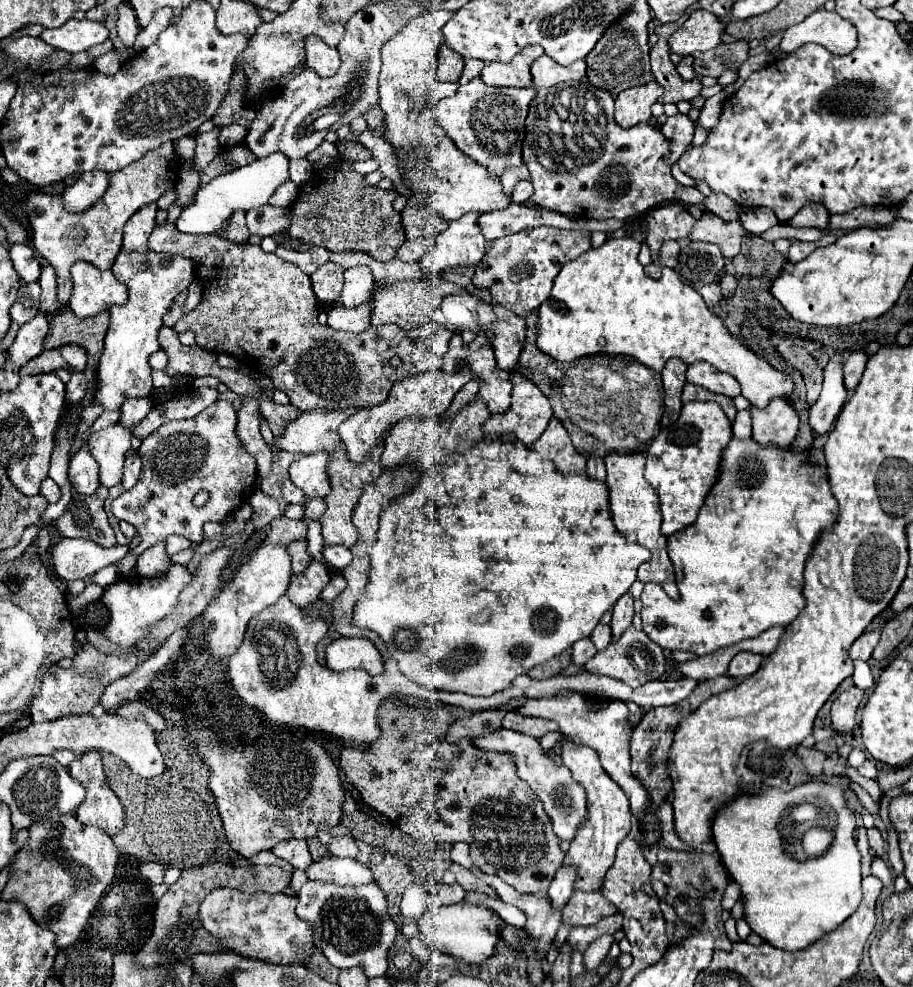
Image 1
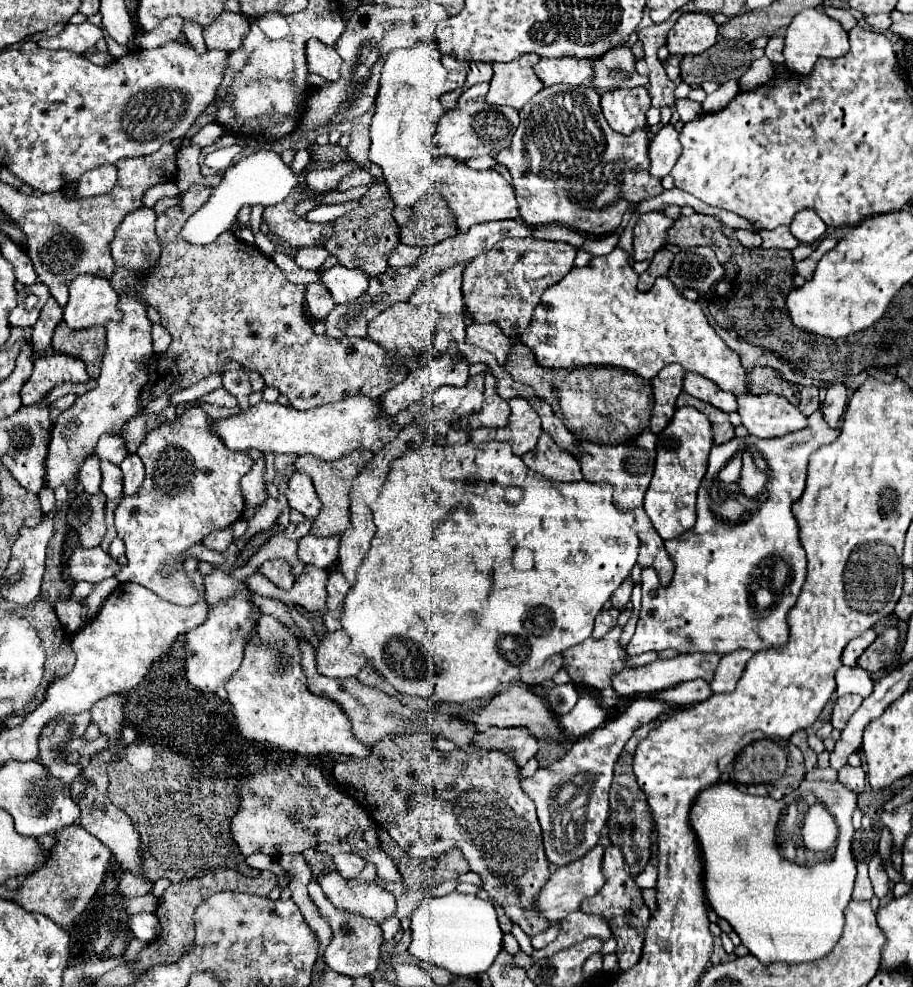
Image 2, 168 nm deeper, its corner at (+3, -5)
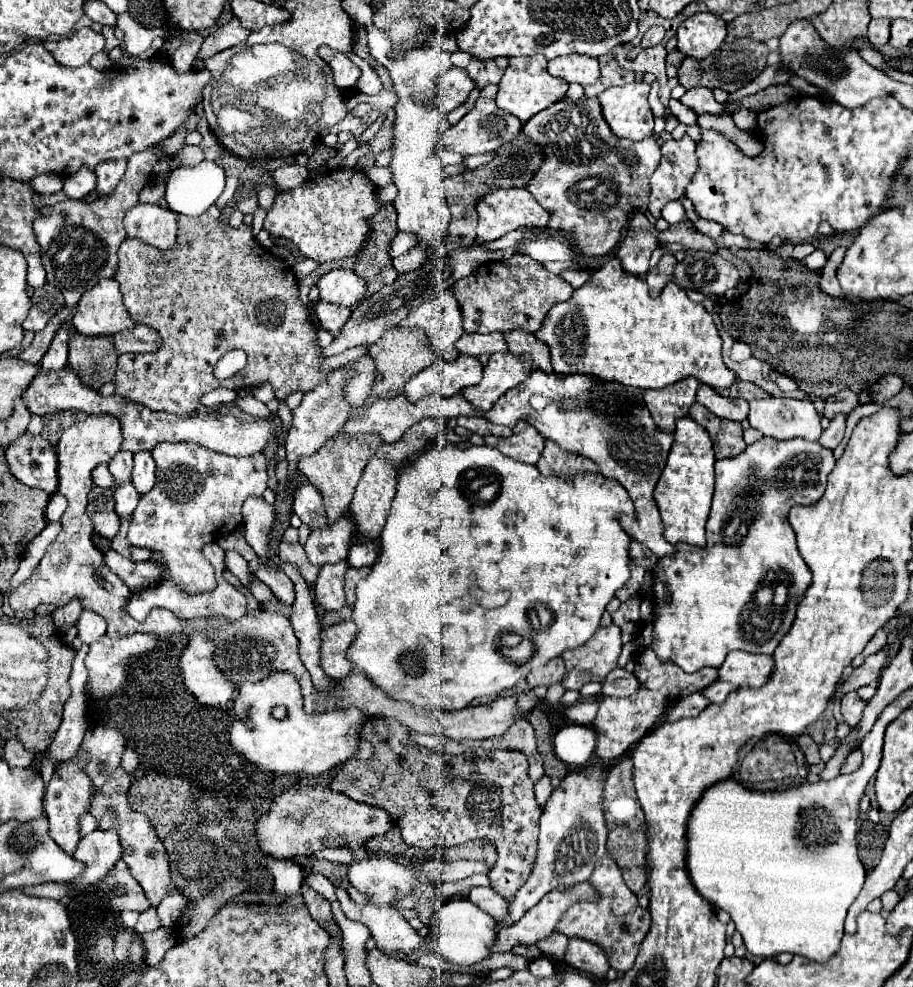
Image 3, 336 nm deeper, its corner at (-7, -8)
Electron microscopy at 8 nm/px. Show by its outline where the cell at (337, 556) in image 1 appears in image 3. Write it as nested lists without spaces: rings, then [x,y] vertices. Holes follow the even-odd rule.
[[[343,516],[333,526],[313,530],[305,542],[305,552],[309,562],[315,566],[325,566],[345,560],[351,548],[353,532],[355,532],[355,524],[349,516]]]

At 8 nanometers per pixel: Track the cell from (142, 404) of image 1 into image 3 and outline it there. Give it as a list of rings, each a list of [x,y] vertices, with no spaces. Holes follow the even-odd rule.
[[[119,450],[109,462],[109,470],[115,476],[115,486],[131,478],[131,468],[133,468],[133,454]]]

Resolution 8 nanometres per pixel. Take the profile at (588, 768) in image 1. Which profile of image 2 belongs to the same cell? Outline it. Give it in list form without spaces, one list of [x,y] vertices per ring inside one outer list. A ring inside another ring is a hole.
[[[597,845],[593,847],[583,859],[563,867],[563,869],[557,869],[549,881],[543,885],[543,889],[539,891],[539,897],[535,897],[535,909],[549,921],[549,923],[555,923],[555,921],[561,921],[567,917],[567,913],[571,911],[577,911],[579,909],[579,903],[591,895],[595,895],[601,887],[603,887],[603,873],[601,873],[601,859],[603,859],[603,847]]]

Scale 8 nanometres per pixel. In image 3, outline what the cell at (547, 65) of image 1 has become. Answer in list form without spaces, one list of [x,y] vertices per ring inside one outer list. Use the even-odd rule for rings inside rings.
[[[581,54],[549,60],[547,70],[551,76],[563,78],[567,82],[577,82],[581,86],[595,84],[601,78],[599,60],[593,56],[581,56]]]

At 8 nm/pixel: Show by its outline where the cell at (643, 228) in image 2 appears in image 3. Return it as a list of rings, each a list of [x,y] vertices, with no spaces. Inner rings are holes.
[[[645,214],[633,216],[625,238],[617,250],[621,266],[631,274],[645,274],[649,270],[649,256],[659,246],[659,230]]]

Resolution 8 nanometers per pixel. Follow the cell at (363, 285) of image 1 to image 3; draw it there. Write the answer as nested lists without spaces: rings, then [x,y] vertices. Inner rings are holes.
[[[335,268],[323,274],[317,286],[321,292],[321,300],[343,304],[347,308],[355,306],[361,300],[361,296],[365,296],[367,292],[367,282],[361,280],[353,270],[345,270],[345,268]]]

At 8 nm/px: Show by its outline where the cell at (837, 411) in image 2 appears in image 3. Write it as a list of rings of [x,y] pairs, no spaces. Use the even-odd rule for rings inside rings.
[[[843,412],[835,414],[835,418],[833,418],[831,424],[829,424],[829,428],[823,430],[823,434],[821,434],[821,438],[819,438],[819,444],[825,446],[825,448],[835,450],[835,446],[837,446],[837,444],[841,442],[841,438],[843,438],[843,432],[845,432],[845,420],[847,420],[847,416],[845,416]]]

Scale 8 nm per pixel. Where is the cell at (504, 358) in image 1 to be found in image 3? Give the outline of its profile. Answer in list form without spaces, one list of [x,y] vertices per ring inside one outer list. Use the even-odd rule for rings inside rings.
[[[501,332],[491,334],[465,334],[457,342],[457,350],[461,354],[469,356],[481,356],[481,354],[495,354],[495,352],[507,352],[507,342]]]

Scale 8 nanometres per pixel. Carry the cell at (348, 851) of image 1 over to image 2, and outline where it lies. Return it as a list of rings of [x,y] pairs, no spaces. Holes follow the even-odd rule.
[[[339,853],[333,857],[333,863],[345,879],[355,879],[365,869],[365,859],[355,853]]]

